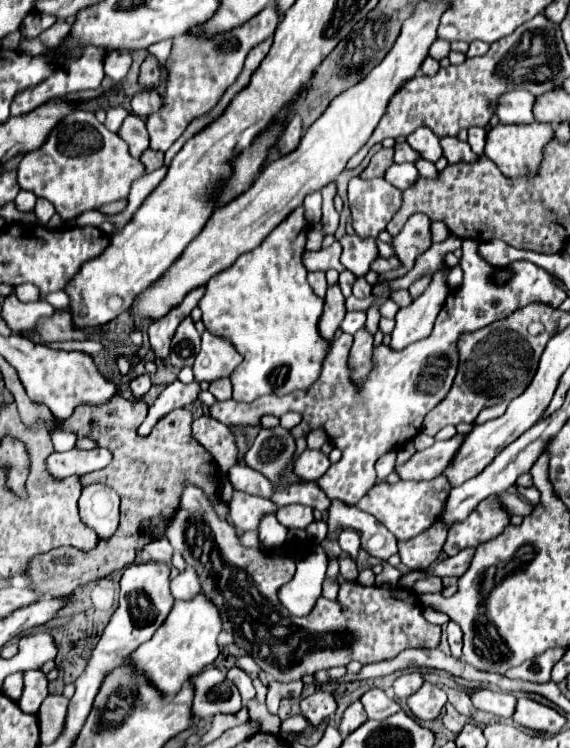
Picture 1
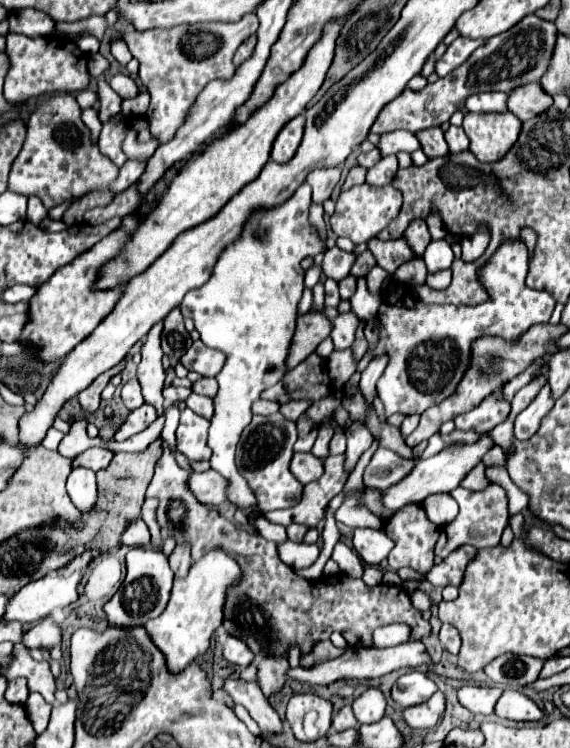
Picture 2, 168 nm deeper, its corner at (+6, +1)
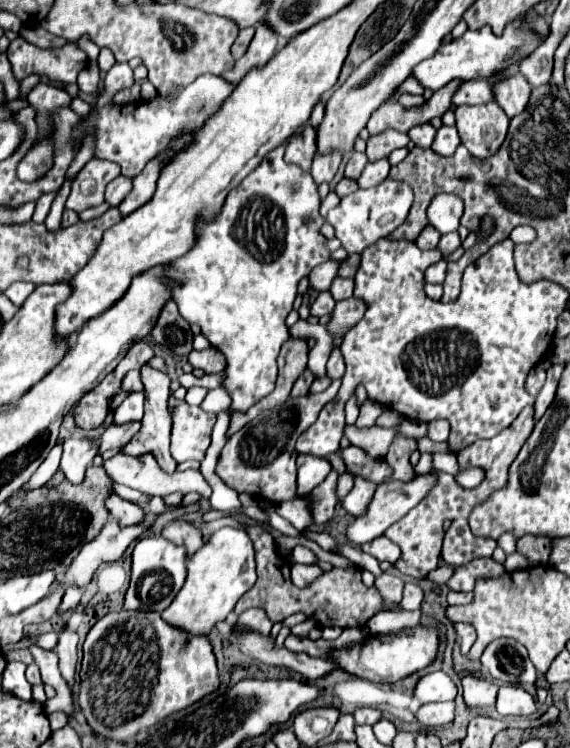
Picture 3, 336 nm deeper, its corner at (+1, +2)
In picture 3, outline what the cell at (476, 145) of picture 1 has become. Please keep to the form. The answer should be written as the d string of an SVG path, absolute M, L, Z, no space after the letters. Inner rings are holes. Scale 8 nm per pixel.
M441 126L437 130L437 136L435 136L435 142L431 148L441 156L449 156L457 150L459 144L461 144L461 138L457 134L457 128L455 126Z

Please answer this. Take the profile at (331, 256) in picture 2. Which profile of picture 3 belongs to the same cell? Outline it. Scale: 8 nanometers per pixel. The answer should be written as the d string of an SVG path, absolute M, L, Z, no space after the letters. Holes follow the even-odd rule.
M327 260L323 262L321 266L317 266L311 274L309 274L309 284L311 288L323 292L323 290L329 290L331 288L331 282L335 280L335 276L339 274L339 266L341 266L341 260Z

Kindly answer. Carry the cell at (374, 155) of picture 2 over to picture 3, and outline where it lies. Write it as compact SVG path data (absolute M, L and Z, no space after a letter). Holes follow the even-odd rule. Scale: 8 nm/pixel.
M355 152L355 154L351 156L351 160L347 162L345 176L347 176L347 178L359 178L359 176L361 176L361 170L365 170L367 162L369 162L369 160L365 158L363 152Z

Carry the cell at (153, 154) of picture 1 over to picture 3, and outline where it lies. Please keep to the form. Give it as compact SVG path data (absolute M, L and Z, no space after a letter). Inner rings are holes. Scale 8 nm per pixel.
M117 176L109 186L107 186L107 192L105 192L105 200L111 204L111 206L119 206L121 200L129 194L129 190L133 188L133 180L131 178L125 178L125 176Z

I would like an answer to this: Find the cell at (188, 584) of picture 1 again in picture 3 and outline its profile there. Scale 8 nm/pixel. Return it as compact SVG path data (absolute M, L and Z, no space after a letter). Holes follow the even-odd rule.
M171 522L163 528L163 536L173 544L183 546L189 556L193 556L203 546L201 530L195 528L191 522Z

